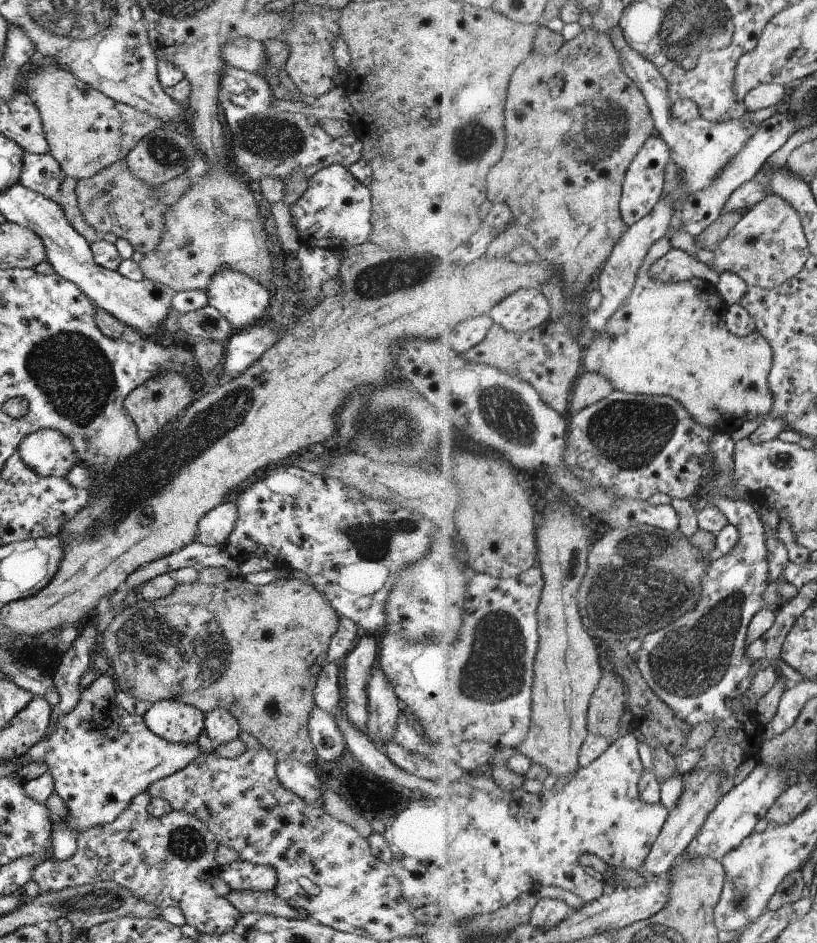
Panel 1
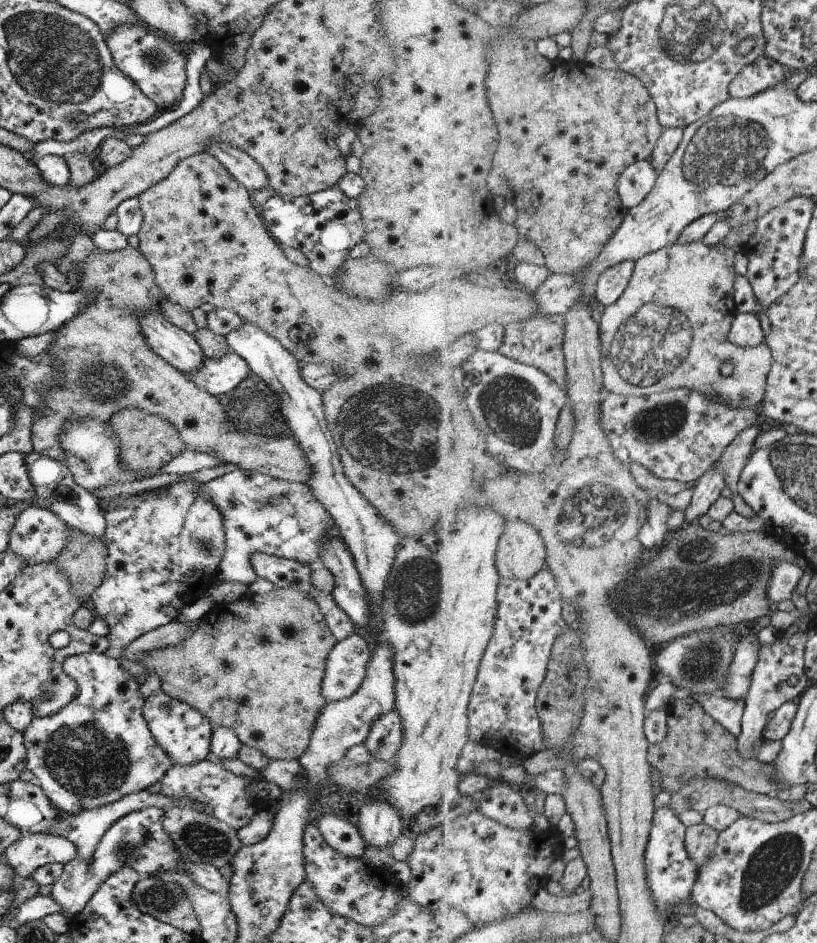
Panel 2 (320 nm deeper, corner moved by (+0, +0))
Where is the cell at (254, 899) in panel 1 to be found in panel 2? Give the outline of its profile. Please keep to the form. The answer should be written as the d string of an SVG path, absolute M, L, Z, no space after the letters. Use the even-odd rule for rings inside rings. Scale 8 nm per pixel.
M147 807L143 810L130 812L118 818L102 835L92 852L92 861L86 863L78 857L70 858L63 863L60 875L53 881L50 889L50 898L62 906L62 914L71 918L81 912L91 895L110 874L127 867L134 870L140 877L157 875L162 871L179 871L183 868L190 879L211 894L225 896L228 890L228 881L225 880L213 865L207 863L192 863L182 861L178 850L174 848L169 837L162 829L164 810Z

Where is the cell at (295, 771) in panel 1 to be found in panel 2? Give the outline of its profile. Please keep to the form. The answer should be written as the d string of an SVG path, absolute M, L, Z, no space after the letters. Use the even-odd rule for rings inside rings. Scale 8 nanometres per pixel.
M324 815L315 821L323 840L332 849L335 849L335 852L338 852L342 857L351 859L350 861L361 860L365 844L355 827L332 815Z

